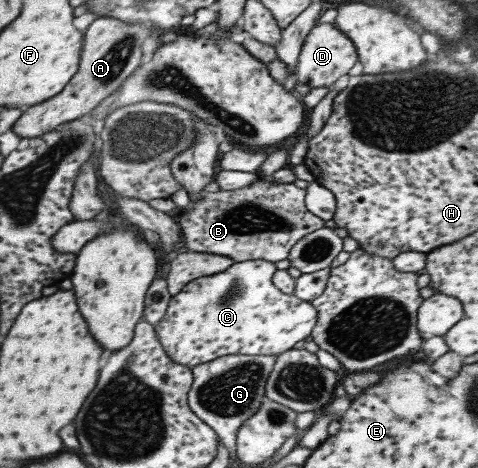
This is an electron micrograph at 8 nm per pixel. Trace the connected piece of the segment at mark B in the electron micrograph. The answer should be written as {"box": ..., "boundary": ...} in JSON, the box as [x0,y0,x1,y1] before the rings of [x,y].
{"box":[178,178,324,262],"boundary":[[[258,178],[245,187],[232,190],[203,192],[192,206],[184,209],[178,215],[178,226],[181,240],[188,251],[220,254],[228,256],[235,262],[265,260],[266,262],[280,262],[287,258],[290,248],[306,234],[324,227],[324,221],[306,210],[304,206],[305,189],[294,183],[274,183],[271,179]]]}

